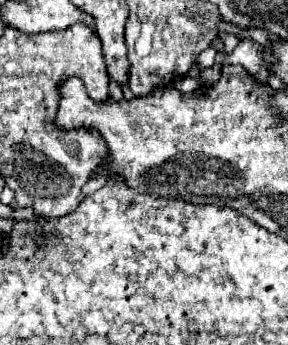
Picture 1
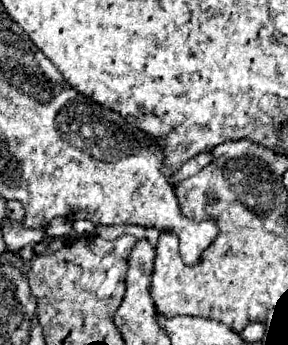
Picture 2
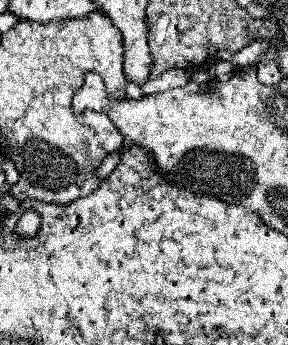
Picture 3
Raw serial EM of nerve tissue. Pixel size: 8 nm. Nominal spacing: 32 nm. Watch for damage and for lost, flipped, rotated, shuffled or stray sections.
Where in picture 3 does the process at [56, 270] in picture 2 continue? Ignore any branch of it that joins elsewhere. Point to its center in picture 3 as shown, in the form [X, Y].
[191, 16]

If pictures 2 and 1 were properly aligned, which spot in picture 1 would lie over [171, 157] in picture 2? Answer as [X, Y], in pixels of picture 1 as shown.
[124, 177]

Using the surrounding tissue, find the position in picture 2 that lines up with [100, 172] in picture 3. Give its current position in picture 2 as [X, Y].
[204, 161]

